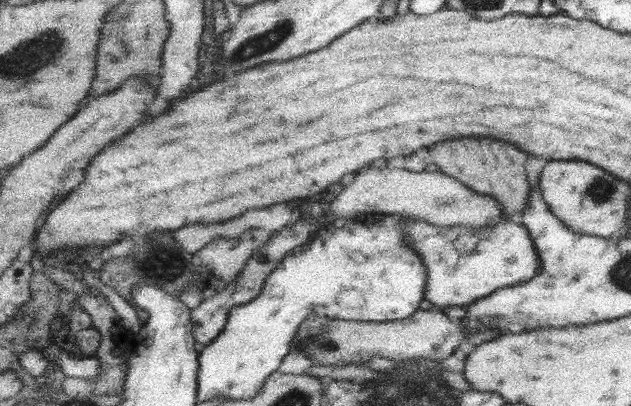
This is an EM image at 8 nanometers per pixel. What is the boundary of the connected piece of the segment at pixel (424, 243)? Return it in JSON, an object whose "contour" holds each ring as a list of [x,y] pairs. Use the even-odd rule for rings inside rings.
{"contour":[[[406,217],[406,223],[404,224],[404,232],[408,236],[408,244],[421,255],[424,260],[426,267],[428,268],[428,287],[425,291],[425,299],[430,301],[435,309],[443,306],[465,306],[465,304],[475,303],[478,299],[492,295],[497,289],[515,286],[516,284],[522,283],[534,279],[535,276],[540,275],[542,271],[542,262],[539,253],[536,249],[536,244],[533,242],[532,233],[523,224],[516,224],[515,222],[501,219],[495,224],[492,224],[486,229],[481,228],[482,231],[474,231],[469,227],[440,227],[434,224],[429,224],[427,221],[421,220],[419,217]]]}

